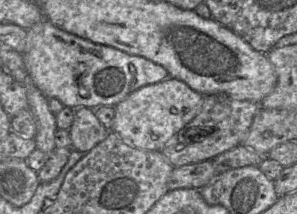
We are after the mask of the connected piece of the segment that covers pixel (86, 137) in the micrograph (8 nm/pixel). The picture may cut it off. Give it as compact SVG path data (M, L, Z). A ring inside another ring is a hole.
M86 107L75 109L74 120L69 129L72 148L76 151L88 153L109 135L95 115L95 110Z

